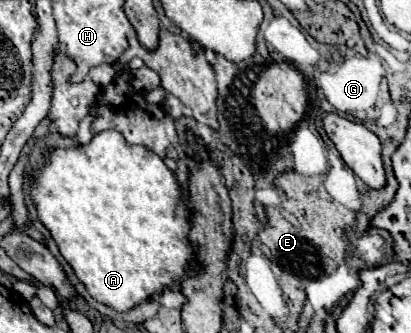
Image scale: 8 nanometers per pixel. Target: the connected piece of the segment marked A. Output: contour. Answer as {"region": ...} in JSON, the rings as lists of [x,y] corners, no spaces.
{"region":[[[104,130],[86,146],[52,150],[48,160],[48,166],[36,172],[32,200],[38,208],[38,218],[50,230],[60,254],[74,268],[92,298],[118,312],[126,312],[152,294],[172,288],[176,280],[186,276],[186,266],[198,266],[196,248],[188,240],[190,214],[182,202],[182,190],[174,172],[160,156],[144,146],[128,146],[116,130]]]}

